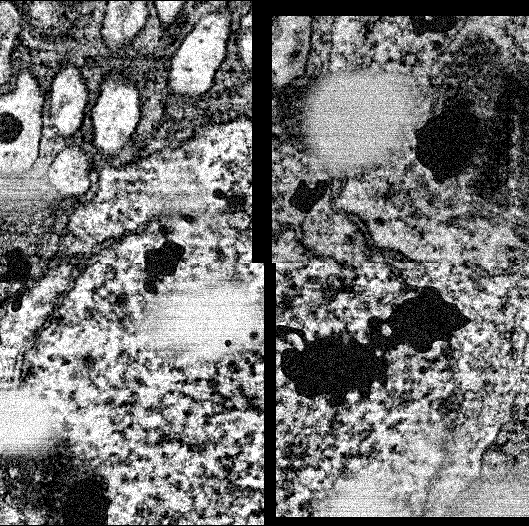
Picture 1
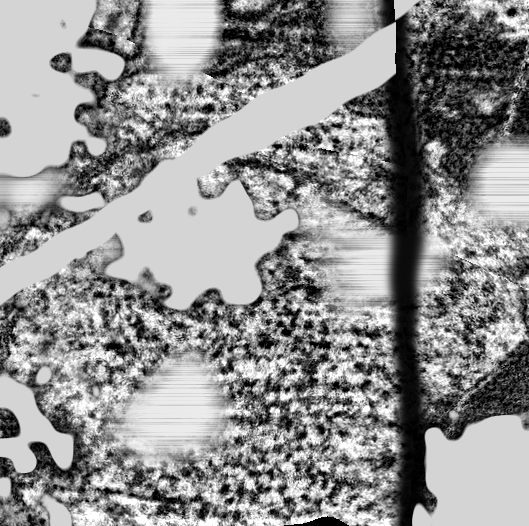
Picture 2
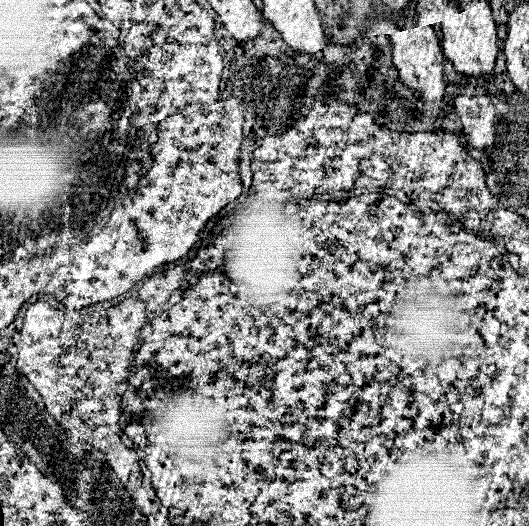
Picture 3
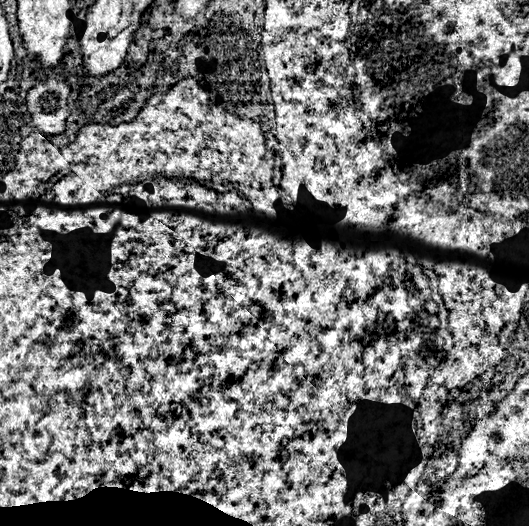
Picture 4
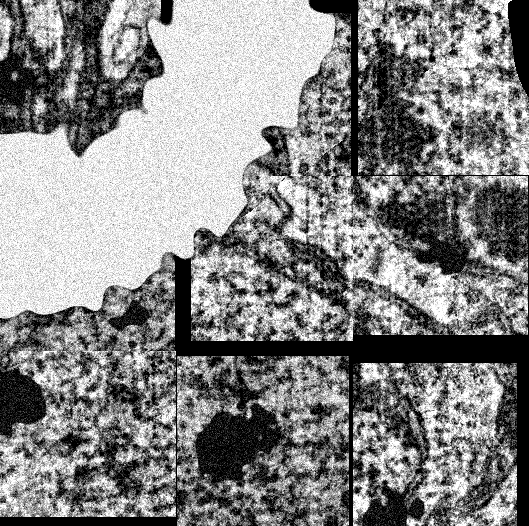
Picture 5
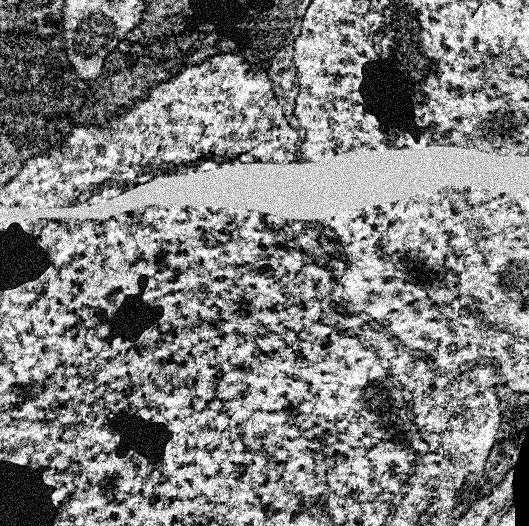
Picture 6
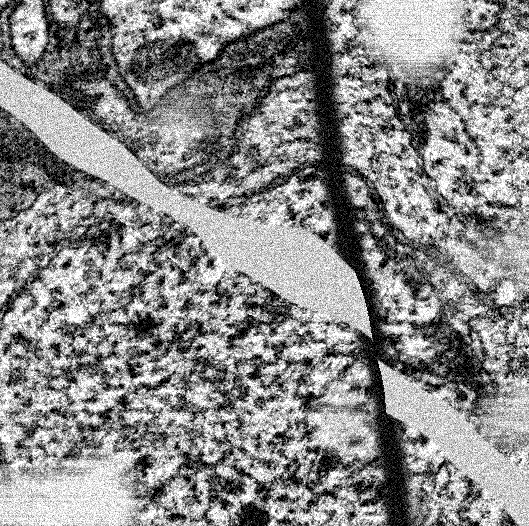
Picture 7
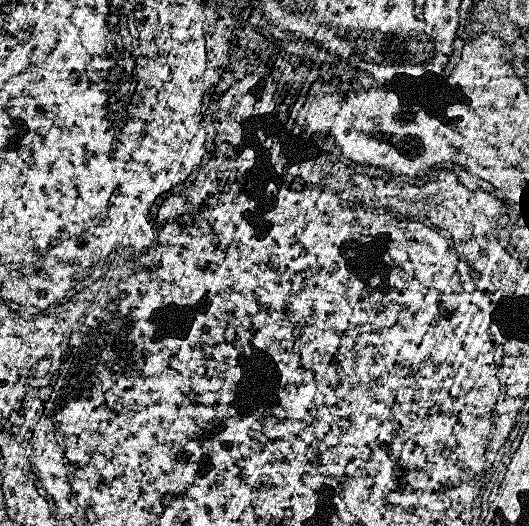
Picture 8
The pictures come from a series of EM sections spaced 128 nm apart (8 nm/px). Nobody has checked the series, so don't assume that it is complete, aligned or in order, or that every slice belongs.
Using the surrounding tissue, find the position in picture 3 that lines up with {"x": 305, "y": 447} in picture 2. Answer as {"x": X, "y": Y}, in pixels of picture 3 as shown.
{"x": 283, "y": 496}

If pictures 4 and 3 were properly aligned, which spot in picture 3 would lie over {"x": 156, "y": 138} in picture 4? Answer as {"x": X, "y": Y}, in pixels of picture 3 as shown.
{"x": 367, "y": 145}

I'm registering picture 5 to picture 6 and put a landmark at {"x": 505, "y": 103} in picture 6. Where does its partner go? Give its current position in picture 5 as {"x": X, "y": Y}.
{"x": 478, "y": 100}

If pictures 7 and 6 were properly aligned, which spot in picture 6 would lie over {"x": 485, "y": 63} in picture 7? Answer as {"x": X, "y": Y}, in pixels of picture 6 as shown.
{"x": 452, "y": 94}

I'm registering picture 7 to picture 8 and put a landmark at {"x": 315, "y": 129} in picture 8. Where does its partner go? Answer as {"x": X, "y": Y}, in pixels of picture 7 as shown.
{"x": 270, "y": 129}

